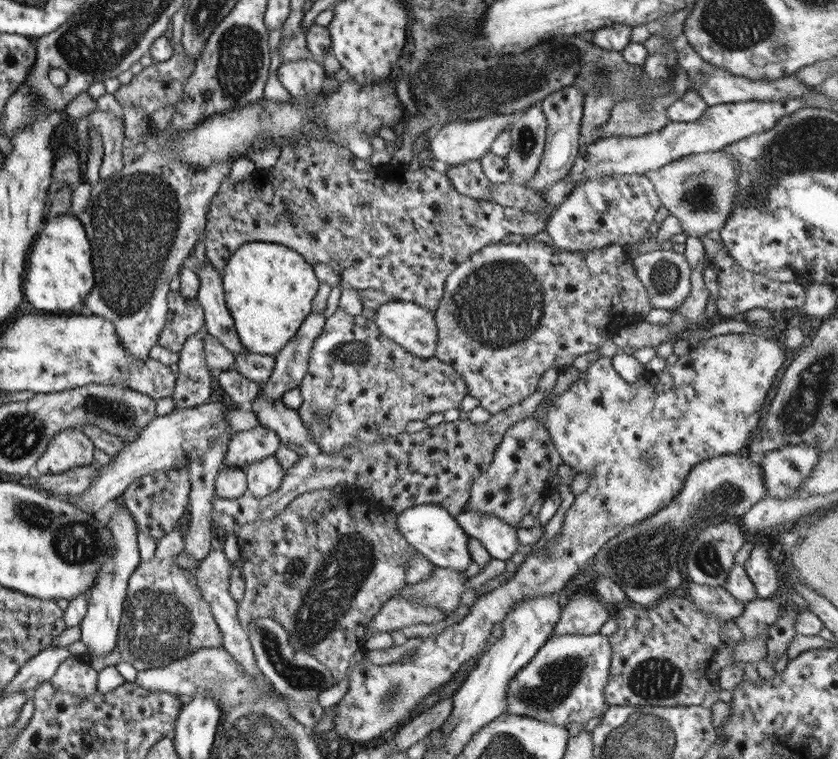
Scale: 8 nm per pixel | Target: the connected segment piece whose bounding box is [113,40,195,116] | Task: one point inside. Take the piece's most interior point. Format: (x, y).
(159, 85)

